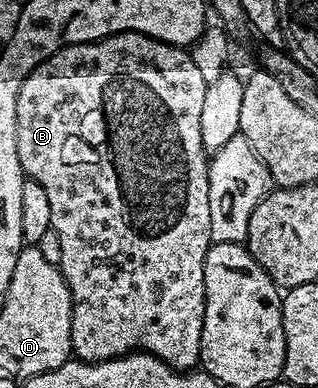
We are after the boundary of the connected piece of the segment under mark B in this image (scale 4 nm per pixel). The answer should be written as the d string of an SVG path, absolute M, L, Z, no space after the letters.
M118 32L114 36L106 36L102 40L93 40L87 44L70 44L66 48L61 48L56 54L52 54L20 86L20 94L16 98L16 154L20 158L20 166L23 173L29 179L40 182L44 190L48 193L48 202L52 205L52 236L58 239L58 256L56 263L62 270L62 276L66 280L66 285L70 291L70 297L74 305L72 306L72 352L80 360L115 360L118 356L124 356L128 352L135 350L147 352L150 356L160 358L168 366L179 370L194 370L199 367L200 361L200 338L202 337L202 327L204 326L204 306L206 305L206 295L204 294L204 258L208 254L210 245L210 227L212 226L212 214L210 213L210 203L208 202L208 174L210 166L208 163L208 153L204 150L204 144L200 142L200 110L204 110L204 94L206 93L207 82L200 74L199 67L193 62L191 53L185 47L177 44L169 44L163 40L157 40L151 36L145 36L139 32Z

